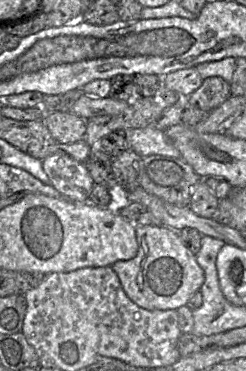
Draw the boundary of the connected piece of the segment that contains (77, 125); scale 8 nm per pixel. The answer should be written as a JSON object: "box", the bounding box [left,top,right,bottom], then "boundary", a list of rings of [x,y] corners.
{"box":[42,111,87,143],"boundary":[[[69,111],[45,112],[42,121],[58,143],[75,143],[84,139],[87,121]]]}

